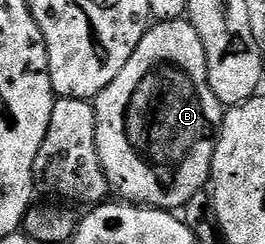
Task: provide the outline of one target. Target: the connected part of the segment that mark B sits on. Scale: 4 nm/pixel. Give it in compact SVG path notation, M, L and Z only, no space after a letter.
M184 18L174 20L173 22L152 23L148 27L147 33L141 38L137 50L133 50L133 58L121 66L121 74L105 86L105 90L94 97L95 105L95 138L97 140L97 154L103 167L103 173L107 179L108 185L113 189L120 201L130 202L132 204L145 204L148 208L166 208L168 210L182 210L193 198L193 194L204 191L211 175L211 159L215 153L215 142L217 139L217 129L223 122L225 115L224 105L220 104L219 99L213 94L209 86L209 74L205 66L205 46L201 46L201 38L197 30L191 24L190 20Z

